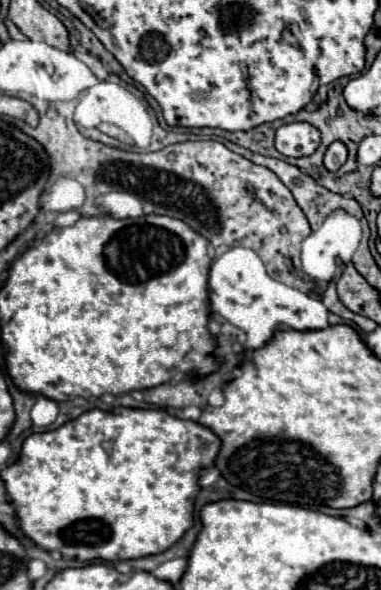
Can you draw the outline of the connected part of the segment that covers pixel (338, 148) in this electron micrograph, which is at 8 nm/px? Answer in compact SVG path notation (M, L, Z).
M332 142L324 154L324 168L328 172L336 172L346 162L346 156L348 156L346 146L342 142Z

